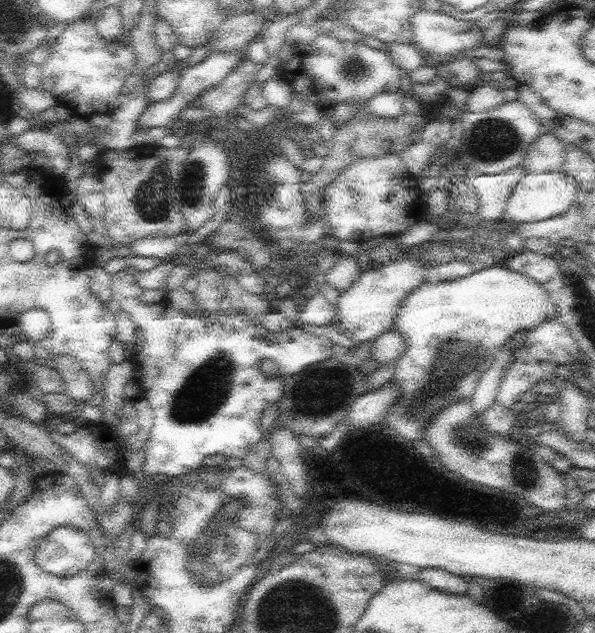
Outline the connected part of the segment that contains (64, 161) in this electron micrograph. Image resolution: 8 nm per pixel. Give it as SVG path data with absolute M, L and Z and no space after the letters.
M31 128L25 130L21 136L15 138L15 144L19 150L33 152L33 150L43 150L45 156L49 158L49 170L55 172L57 176L63 176L67 166L69 166L69 150L61 138L57 138L55 132L49 128Z

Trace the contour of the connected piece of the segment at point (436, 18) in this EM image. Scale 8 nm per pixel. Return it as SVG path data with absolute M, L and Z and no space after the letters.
M417 10L415 16L411 16L411 44L421 48L425 56L435 64L439 60L445 60L445 64L457 60L457 54L463 54L467 50L479 50L485 48L485 30L475 26L473 20L461 20L453 18L441 10L431 12L431 10Z

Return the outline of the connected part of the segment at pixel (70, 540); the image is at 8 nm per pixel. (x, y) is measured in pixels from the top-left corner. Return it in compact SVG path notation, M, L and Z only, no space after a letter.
M59 526L41 538L35 560L49 574L75 576L91 564L93 540L85 530Z

